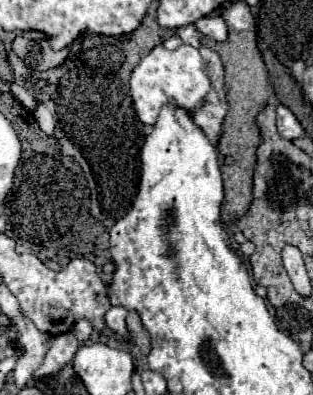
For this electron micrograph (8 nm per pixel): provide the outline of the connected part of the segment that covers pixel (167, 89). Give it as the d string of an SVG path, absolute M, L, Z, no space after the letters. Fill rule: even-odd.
M157 45L133 69L129 87L131 87L133 109L137 117L145 125L153 125L157 121L161 105L171 103L171 105L183 105L185 109L199 107L203 103L203 97L207 95L207 89L211 87L211 81L203 69L203 59L195 47L181 45L175 51L167 51L165 47Z

